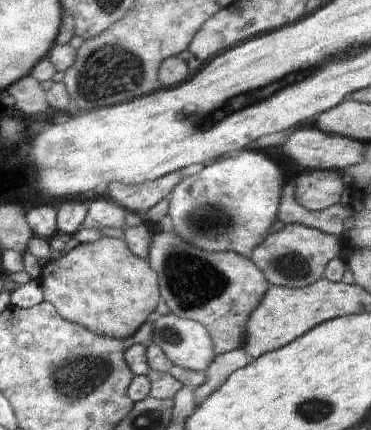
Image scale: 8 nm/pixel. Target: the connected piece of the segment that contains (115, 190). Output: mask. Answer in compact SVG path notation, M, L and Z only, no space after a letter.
M178 170L139 185L112 182L110 188L106 188L105 196L112 198L127 212L132 210L132 212L143 214L145 211L149 211L150 208L156 207L162 199L167 200L169 194L182 178L182 172Z

